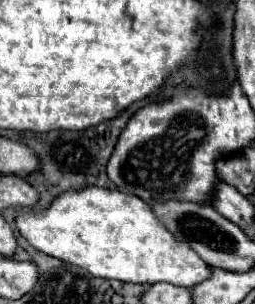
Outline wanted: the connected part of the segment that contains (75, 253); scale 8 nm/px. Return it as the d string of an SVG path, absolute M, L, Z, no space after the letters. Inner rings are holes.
M87 187L83 191L69 191L67 195L59 195L59 199L55 199L45 211L21 211L17 217L17 227L35 249L65 263L73 263L89 271L93 277L141 285L167 281L181 287L195 287L211 277L211 267L187 243L175 239L175 235L167 231L167 227L155 217L149 203L135 195L125 195L117 189Z

